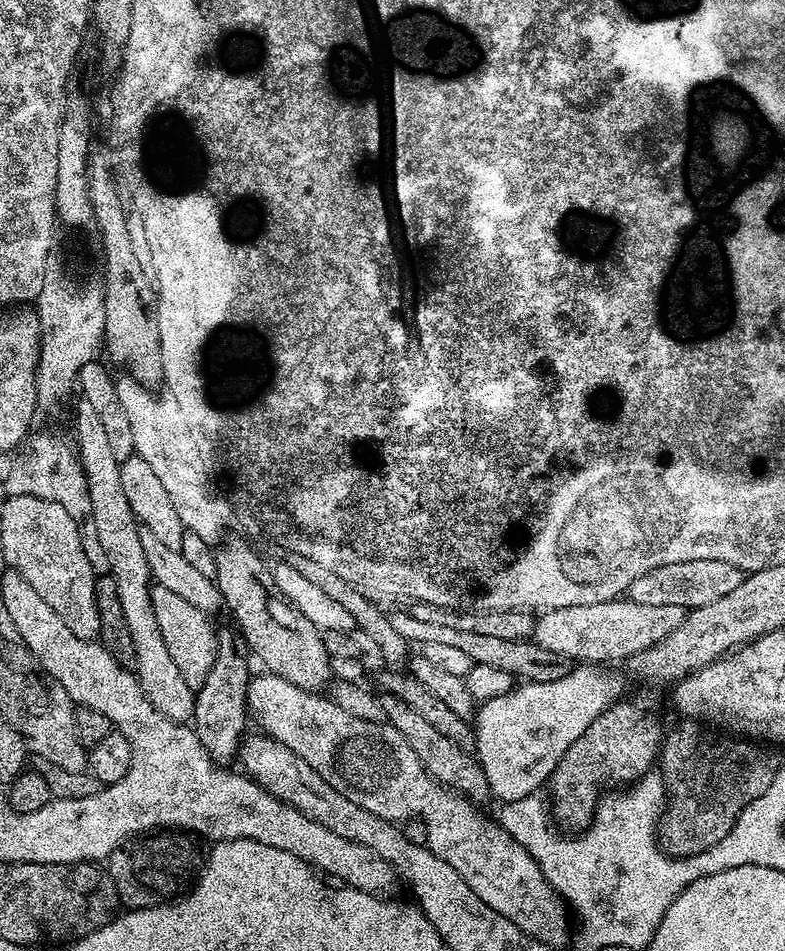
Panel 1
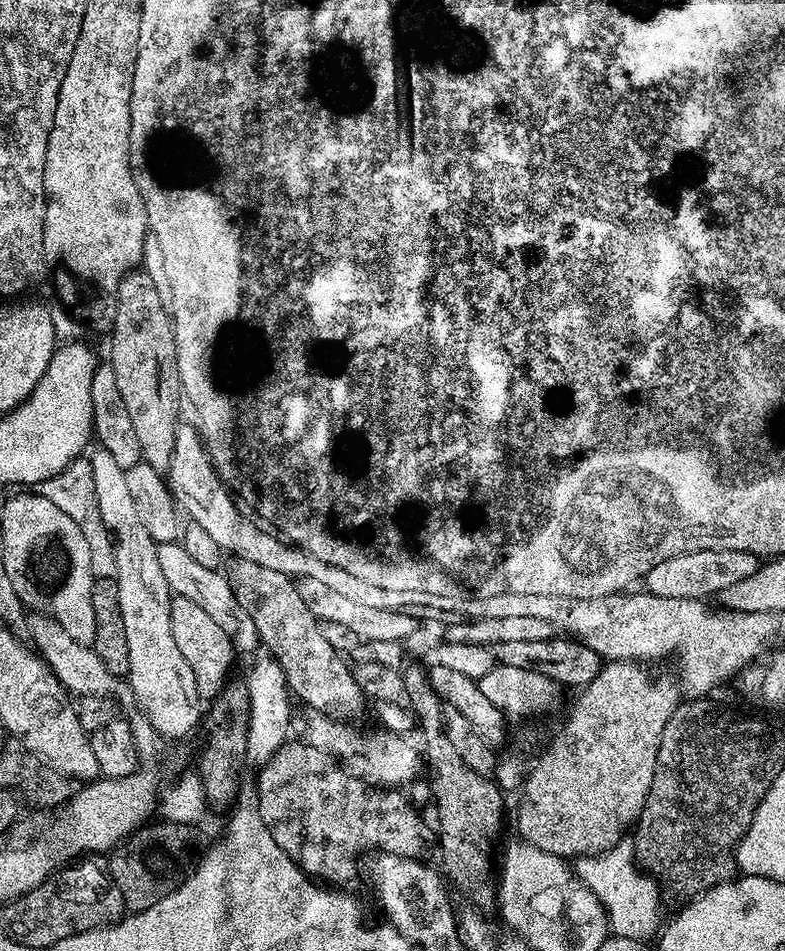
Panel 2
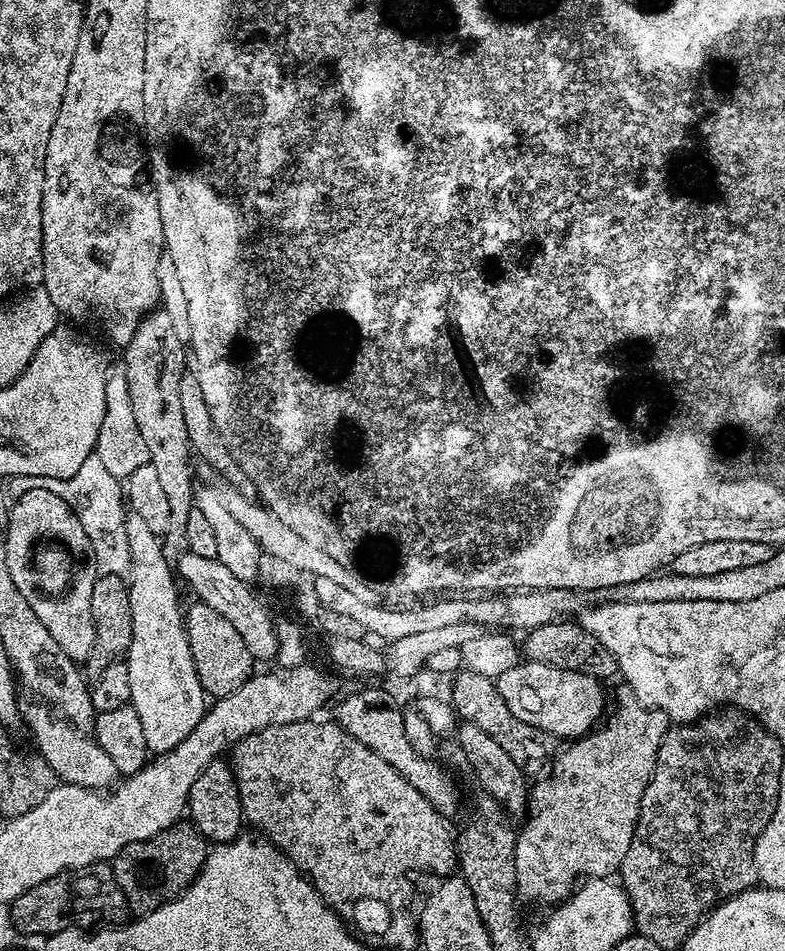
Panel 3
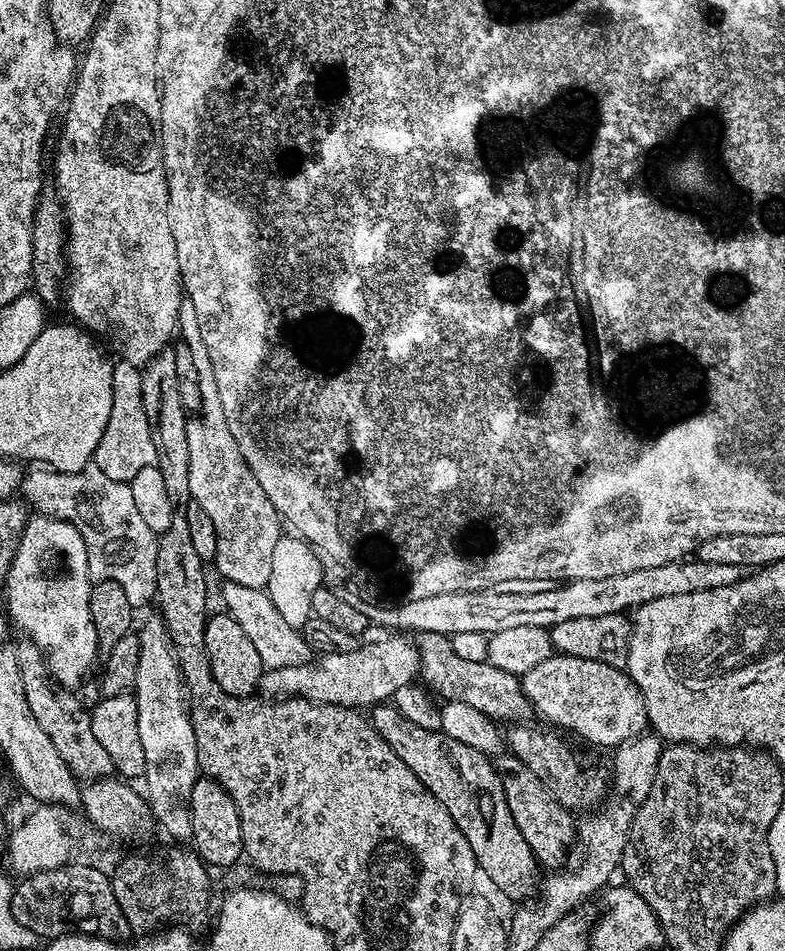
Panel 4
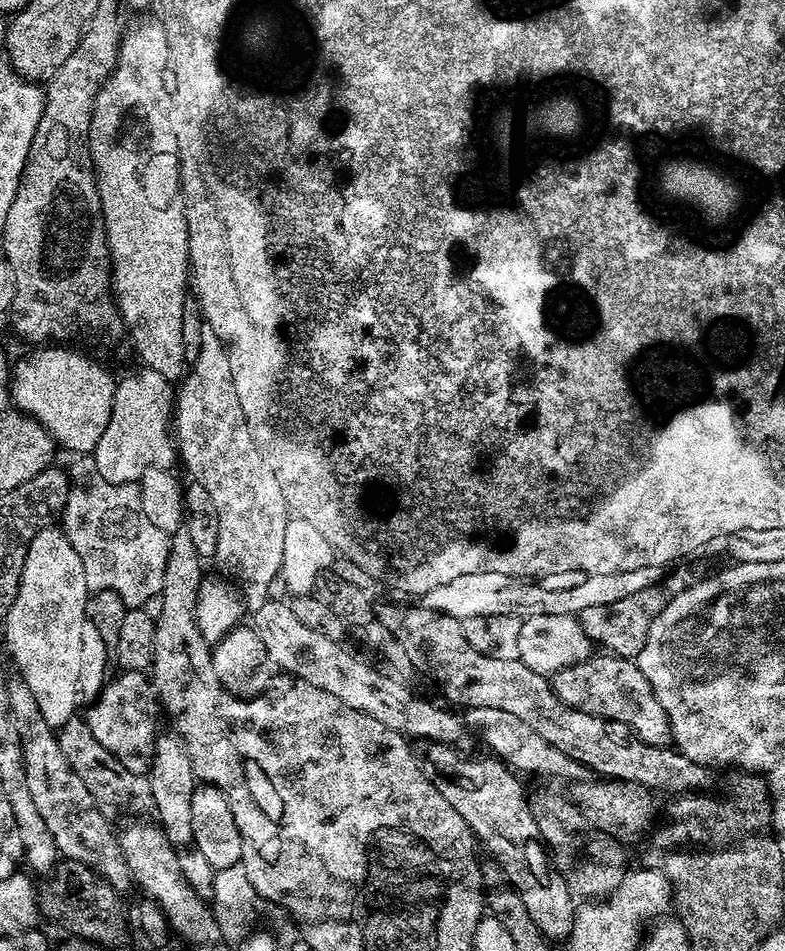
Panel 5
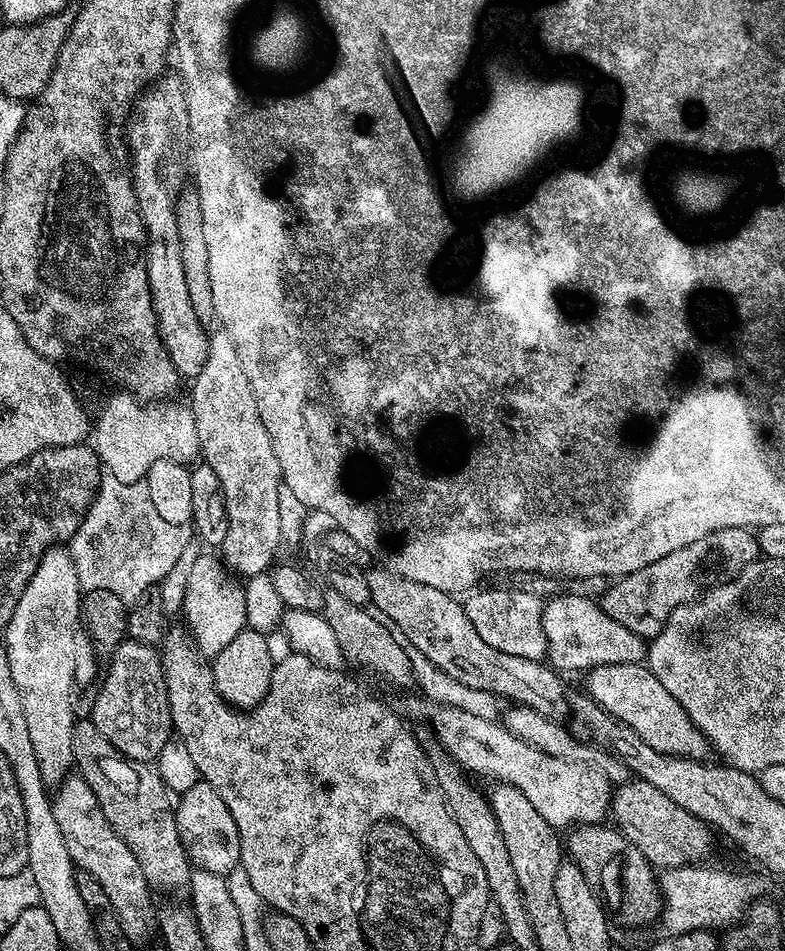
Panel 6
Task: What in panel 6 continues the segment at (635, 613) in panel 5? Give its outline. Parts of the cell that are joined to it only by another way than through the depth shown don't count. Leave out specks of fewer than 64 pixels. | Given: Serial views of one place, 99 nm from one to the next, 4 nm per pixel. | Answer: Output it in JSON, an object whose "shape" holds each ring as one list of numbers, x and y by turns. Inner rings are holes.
{"shape":[[746,528,714,530,714,534,706,534,706,538,698,538,698,542,690,542,690,546,682,546,682,550,674,550,674,554,666,554,666,558,658,558,658,562,650,562,650,566,642,566,642,570,634,570,634,574,609,583,612,585,605,590,604,597,599,597,598,603,601,610,614,622,626,626,626,630,651,638,660,633,680,604,699,600,705,592,730,582,759,556,760,541,755,531]]}

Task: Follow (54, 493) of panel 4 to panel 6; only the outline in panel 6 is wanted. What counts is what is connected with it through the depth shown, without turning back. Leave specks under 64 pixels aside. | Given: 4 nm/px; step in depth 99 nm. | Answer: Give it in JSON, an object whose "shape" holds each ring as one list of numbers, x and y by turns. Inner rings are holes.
{"shape":[[109,474,105,475,92,505,70,541,74,570,81,589,84,592,110,590,110,594,118,594,125,605,132,606,147,588,155,589,170,573,190,541,188,532,187,527,166,522,158,510,154,510,144,480,123,484]]}

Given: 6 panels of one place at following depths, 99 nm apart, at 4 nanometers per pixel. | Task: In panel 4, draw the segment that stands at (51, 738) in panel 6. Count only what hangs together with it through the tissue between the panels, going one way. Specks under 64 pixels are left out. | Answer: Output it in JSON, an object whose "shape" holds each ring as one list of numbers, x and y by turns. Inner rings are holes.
{"shape":[[33,515,22,530,14,562,8,571,6,612,11,623,17,629,20,627,24,631,23,635,42,649,44,663,47,664,52,679,61,688,79,689,79,684,87,678,88,671,95,666,98,659,98,638,94,622,90,618,90,590,93,583,88,569,86,542,82,534,78,534,76,527,69,520,60,520,56,516]]}

